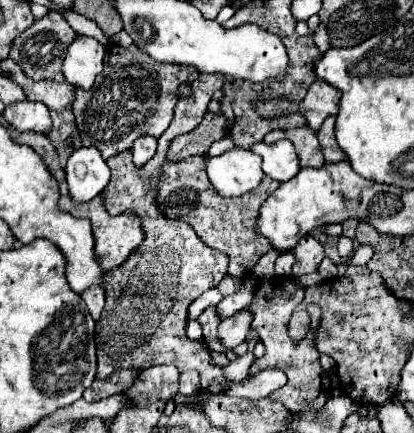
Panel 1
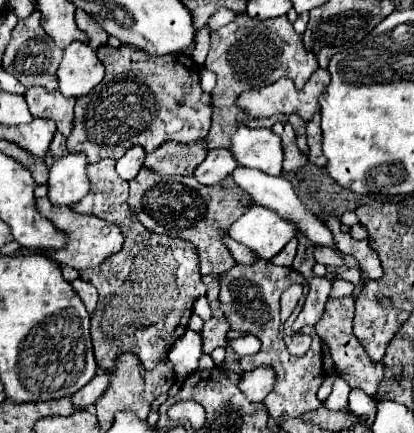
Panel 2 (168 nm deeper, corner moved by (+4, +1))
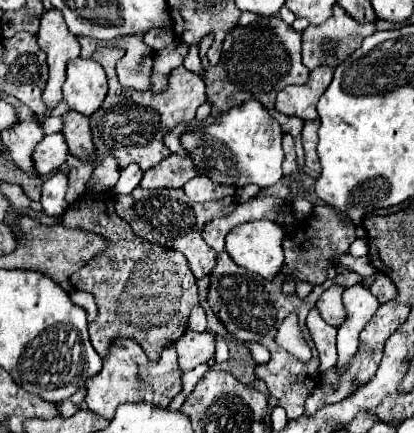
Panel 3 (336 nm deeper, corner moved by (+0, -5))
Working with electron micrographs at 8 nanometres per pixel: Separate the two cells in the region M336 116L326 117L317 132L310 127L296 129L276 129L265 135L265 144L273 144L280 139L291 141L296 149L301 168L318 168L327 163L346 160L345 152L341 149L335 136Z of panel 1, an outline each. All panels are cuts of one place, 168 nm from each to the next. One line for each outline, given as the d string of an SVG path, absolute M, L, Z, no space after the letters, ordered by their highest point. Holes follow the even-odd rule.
M336 116L326 117L323 126L316 132L322 156L327 163L346 160L345 152L341 149L335 136L335 125Z
M298 127L296 129L276 129L265 135L263 141L265 144L273 144L280 139L287 139L291 141L296 149L297 156L301 168L311 167L318 168L325 164L325 158L322 156L320 144L318 144L318 137L316 131L310 127Z

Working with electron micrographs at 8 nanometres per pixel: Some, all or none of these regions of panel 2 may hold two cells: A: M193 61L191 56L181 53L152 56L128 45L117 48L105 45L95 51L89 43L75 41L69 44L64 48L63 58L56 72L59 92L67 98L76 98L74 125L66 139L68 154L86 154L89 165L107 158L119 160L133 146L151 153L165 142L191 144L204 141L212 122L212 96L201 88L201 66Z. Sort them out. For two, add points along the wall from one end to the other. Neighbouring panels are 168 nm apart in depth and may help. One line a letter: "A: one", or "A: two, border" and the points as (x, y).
A: two, border (96, 51), (96, 56), (104, 68), (104, 75), (91, 91), (76, 99)

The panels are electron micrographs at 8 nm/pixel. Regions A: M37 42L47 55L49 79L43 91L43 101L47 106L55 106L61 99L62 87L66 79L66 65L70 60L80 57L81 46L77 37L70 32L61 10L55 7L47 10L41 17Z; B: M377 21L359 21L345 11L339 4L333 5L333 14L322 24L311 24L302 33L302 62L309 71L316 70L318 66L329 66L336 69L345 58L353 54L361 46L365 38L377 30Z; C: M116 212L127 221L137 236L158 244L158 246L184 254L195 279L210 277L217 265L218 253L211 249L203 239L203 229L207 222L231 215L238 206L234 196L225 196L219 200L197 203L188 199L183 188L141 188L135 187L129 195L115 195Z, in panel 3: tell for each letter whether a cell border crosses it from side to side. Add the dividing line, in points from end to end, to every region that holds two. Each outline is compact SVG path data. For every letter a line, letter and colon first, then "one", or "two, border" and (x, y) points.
A: one
B: one
C: one

